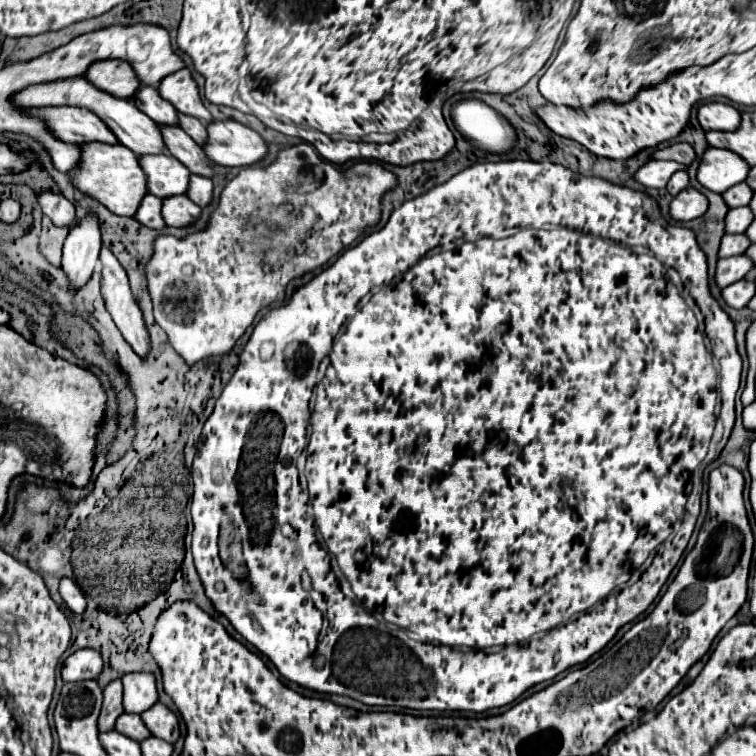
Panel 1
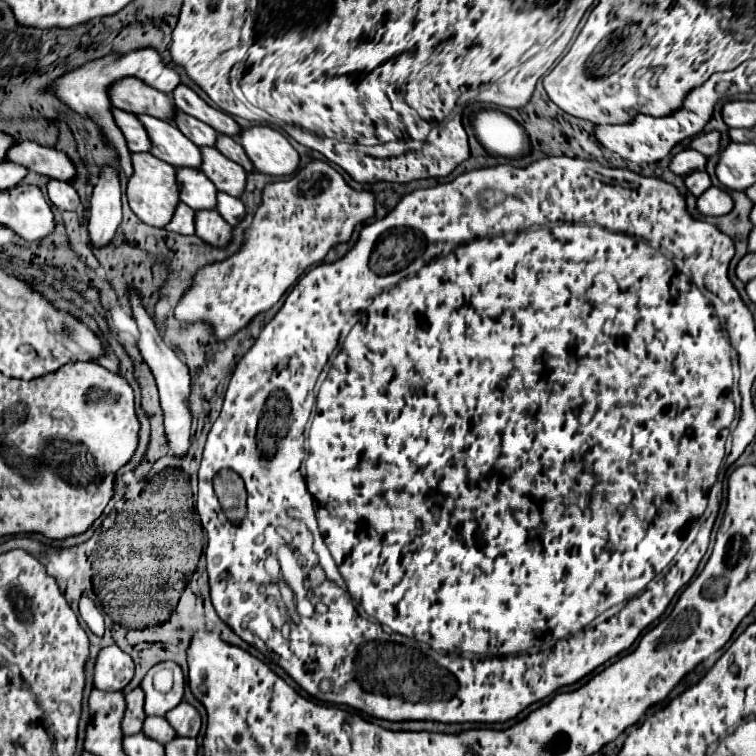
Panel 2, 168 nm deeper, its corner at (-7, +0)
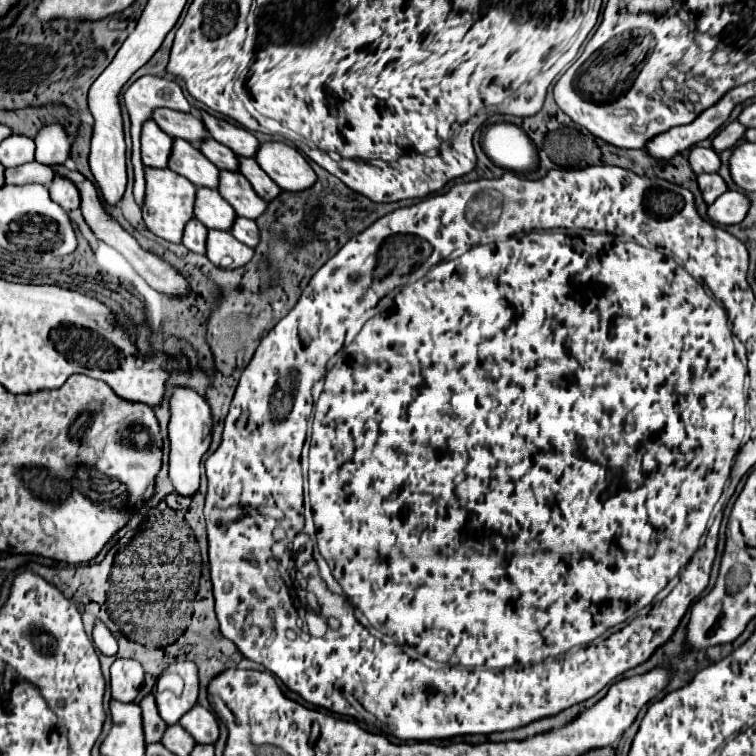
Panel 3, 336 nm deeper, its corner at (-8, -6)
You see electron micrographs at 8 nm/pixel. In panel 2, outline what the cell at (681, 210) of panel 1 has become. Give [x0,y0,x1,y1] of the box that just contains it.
[697,187,733,215]

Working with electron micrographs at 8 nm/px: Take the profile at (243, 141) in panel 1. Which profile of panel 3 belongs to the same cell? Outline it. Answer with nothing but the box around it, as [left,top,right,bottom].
[256,141,316,191]

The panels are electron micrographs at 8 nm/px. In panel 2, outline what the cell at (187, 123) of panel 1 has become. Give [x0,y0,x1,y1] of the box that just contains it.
[217,135,255,173]

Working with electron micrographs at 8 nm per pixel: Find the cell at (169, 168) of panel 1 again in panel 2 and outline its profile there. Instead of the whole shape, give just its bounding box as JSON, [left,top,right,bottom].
[177,169,217,211]

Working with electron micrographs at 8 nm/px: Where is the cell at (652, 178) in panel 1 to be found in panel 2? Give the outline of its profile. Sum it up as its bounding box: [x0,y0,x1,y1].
[671,149,707,177]

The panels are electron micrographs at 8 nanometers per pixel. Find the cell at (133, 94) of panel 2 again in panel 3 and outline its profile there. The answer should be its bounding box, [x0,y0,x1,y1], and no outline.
[152,109,208,143]

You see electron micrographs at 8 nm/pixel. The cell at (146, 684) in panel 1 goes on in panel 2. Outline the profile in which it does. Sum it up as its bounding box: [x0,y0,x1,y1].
[141,661,185,715]

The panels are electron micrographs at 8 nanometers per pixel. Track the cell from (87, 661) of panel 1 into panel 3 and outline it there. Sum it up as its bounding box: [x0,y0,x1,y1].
[110,659,144,701]

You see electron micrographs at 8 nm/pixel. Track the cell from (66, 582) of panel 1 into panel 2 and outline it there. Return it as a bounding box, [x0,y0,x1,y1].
[79,597,105,637]

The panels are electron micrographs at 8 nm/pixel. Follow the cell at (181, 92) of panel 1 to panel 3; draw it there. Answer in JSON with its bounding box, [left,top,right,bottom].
[200,111,260,157]

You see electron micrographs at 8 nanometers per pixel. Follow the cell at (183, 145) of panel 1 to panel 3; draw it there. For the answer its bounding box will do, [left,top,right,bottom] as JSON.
[218,171,266,219]

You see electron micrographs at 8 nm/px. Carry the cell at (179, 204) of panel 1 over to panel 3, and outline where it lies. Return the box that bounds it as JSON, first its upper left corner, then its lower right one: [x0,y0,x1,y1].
[206,229,254,269]

